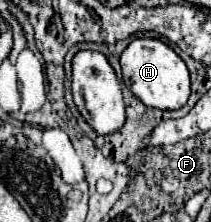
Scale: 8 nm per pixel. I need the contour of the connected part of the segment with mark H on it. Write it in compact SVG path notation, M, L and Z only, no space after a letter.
M136 38L120 56L122 80L128 90L150 108L158 110L178 110L186 104L190 96L190 74L184 60L162 40L156 38Z

